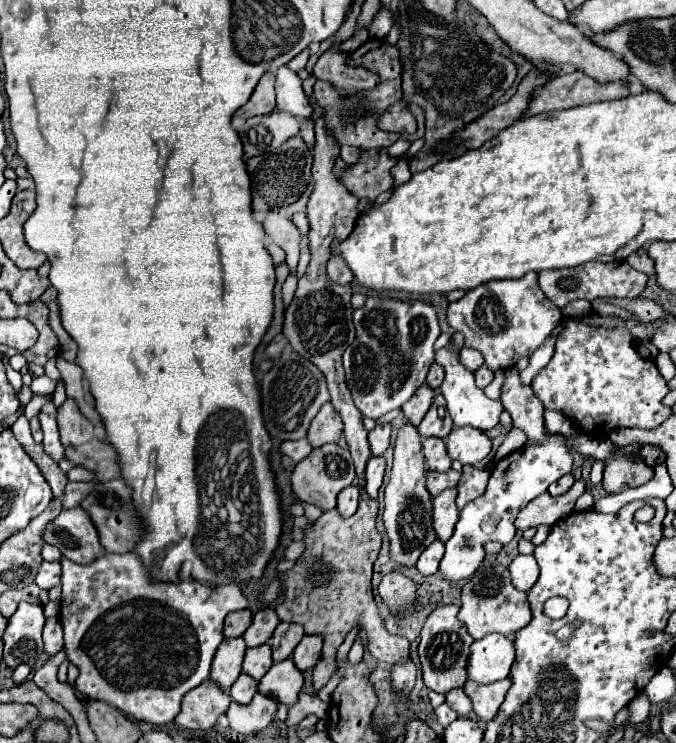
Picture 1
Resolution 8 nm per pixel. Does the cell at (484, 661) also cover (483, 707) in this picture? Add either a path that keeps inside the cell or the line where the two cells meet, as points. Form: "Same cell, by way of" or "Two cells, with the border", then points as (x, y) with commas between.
Two cells, with the border (467, 680), (473, 680), (474, 682), (477, 682), (481, 685), (488, 685), (496, 683), (498, 682), (498, 680), (503, 680), (504, 678), (509, 677)

